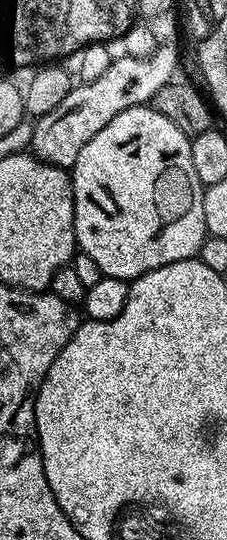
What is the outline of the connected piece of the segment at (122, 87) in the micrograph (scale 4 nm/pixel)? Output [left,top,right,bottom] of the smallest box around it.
[32,45,177,169]

